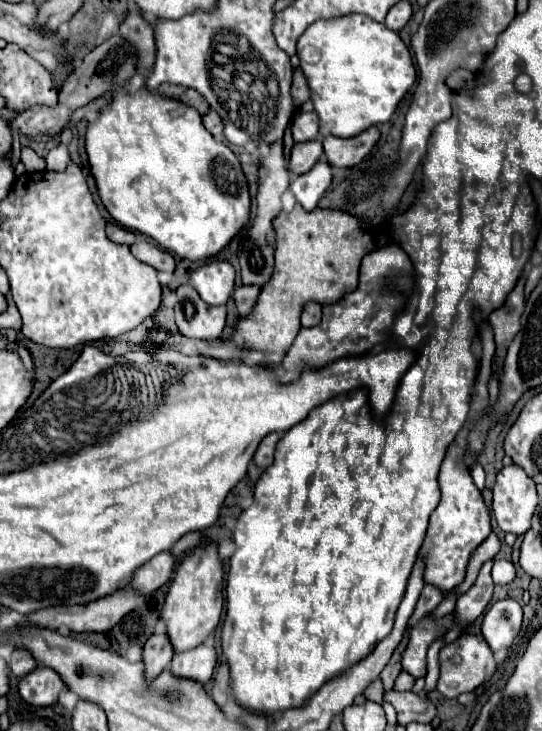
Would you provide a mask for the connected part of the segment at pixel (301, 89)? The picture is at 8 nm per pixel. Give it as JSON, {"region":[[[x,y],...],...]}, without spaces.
{"region":[[[297,70],[295,76],[293,76],[291,96],[293,96],[293,106],[295,106],[295,110],[297,110],[303,102],[309,100],[309,86],[307,86],[307,80],[305,80],[305,76],[303,76],[301,70]]]}

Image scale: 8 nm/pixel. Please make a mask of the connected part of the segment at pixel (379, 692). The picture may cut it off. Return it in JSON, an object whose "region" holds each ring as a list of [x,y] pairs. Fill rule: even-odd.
{"region":[[[375,680],[373,684],[369,684],[369,686],[363,690],[363,696],[365,696],[367,700],[371,700],[371,702],[381,704],[381,702],[383,702],[383,684],[381,684],[381,680]]]}

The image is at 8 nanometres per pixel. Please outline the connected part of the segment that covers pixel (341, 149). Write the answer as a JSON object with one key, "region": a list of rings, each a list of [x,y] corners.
{"region":[[[373,126],[347,140],[337,136],[325,136],[321,144],[325,160],[331,168],[351,168],[371,152],[377,140],[379,140],[379,130]]]}

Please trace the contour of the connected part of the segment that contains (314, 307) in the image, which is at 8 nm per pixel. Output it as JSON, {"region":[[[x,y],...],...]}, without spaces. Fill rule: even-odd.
{"region":[[[307,302],[301,312],[301,326],[315,326],[321,320],[321,304]]]}

